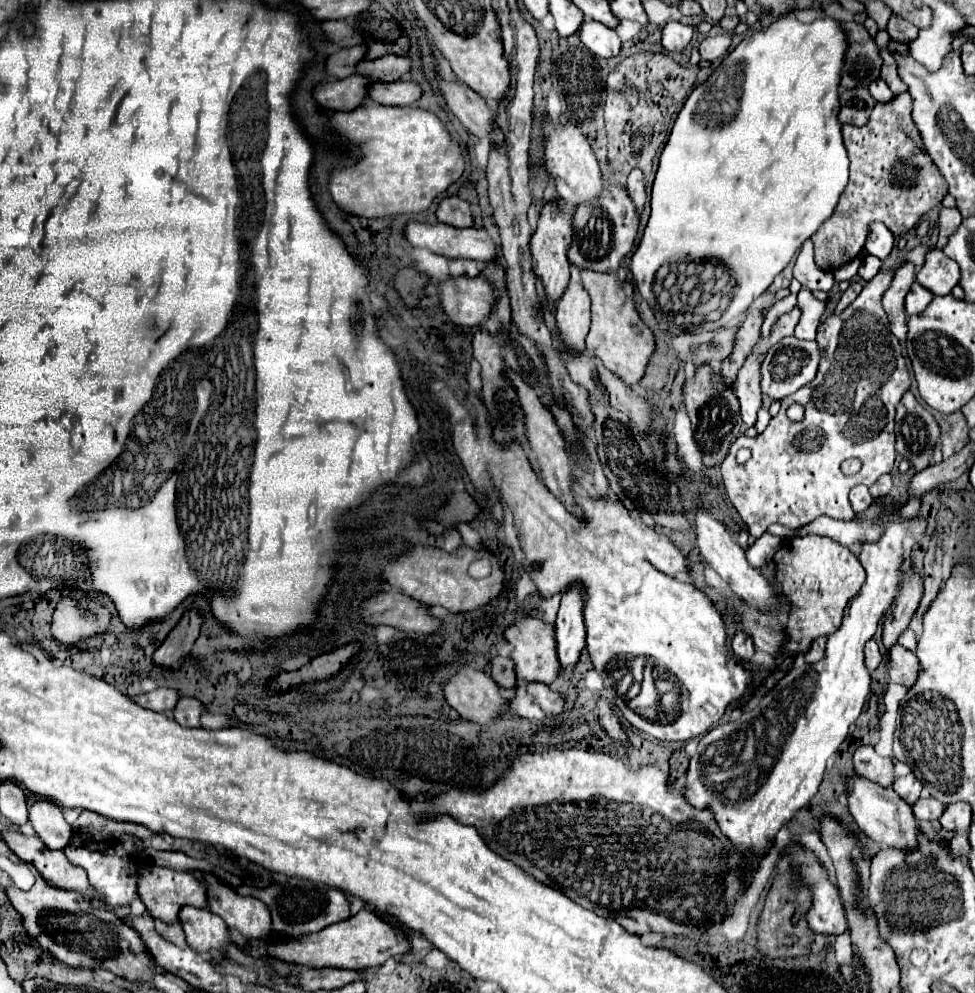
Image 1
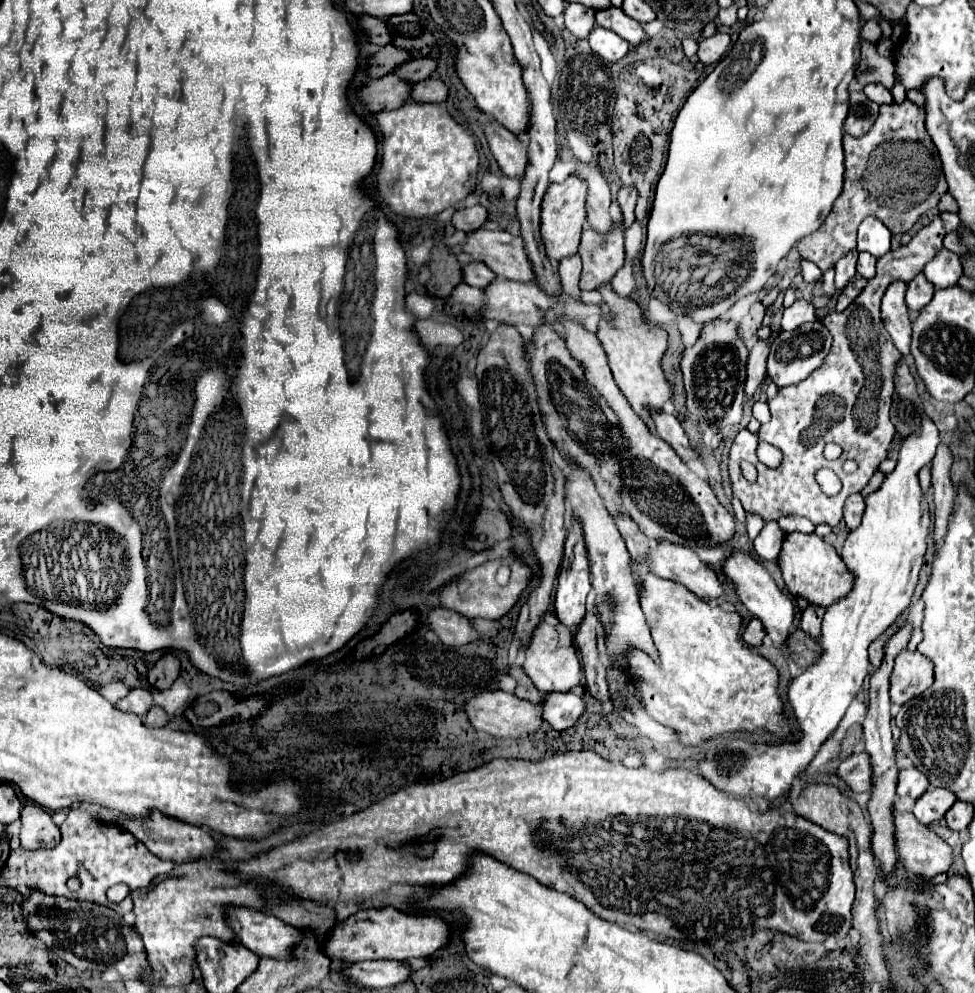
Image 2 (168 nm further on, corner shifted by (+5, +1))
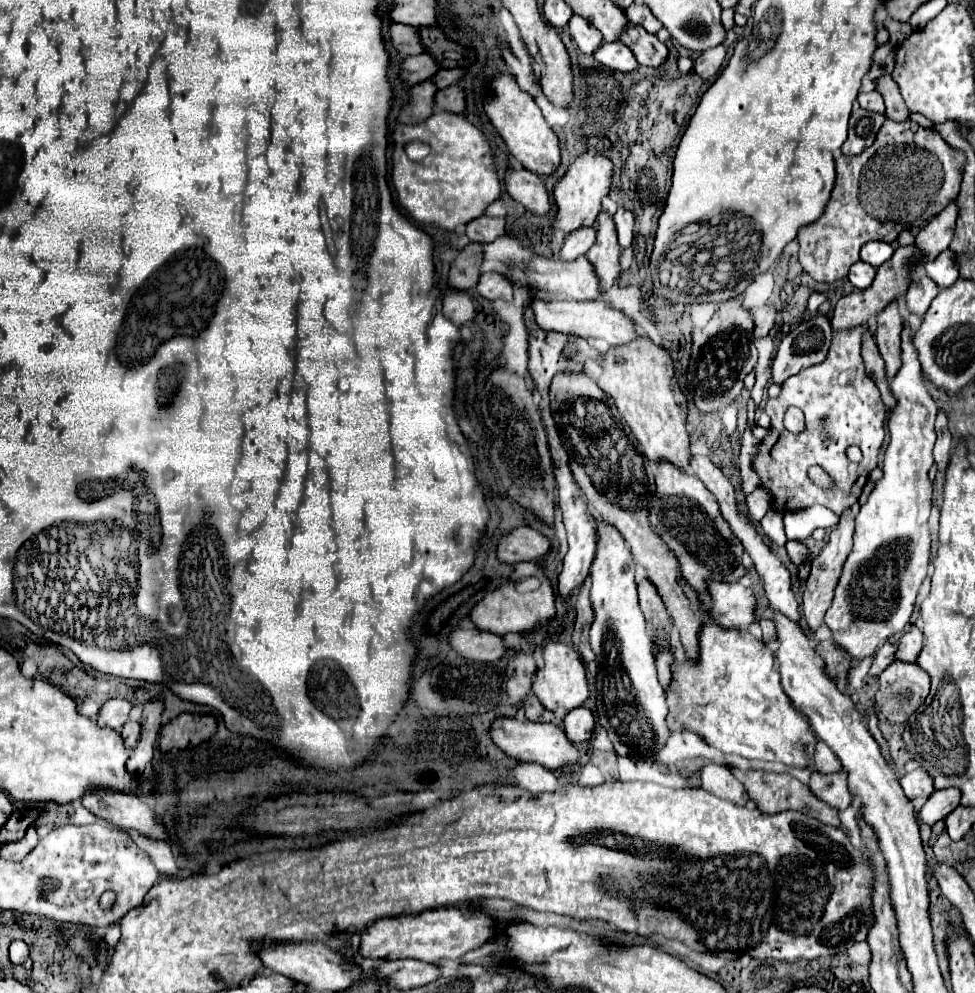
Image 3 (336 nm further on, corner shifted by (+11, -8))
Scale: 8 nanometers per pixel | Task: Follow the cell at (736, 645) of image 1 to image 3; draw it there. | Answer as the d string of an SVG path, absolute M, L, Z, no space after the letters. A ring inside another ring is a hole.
M760 620L762 626L762 642L770 644L772 640L776 640L776 630L774 630L774 622L772 620Z

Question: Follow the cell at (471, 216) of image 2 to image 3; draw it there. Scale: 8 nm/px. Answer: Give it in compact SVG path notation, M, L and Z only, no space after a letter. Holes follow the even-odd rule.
M480 216L466 224L466 236L470 242L494 242L498 236L504 234L504 220L502 218L488 218Z

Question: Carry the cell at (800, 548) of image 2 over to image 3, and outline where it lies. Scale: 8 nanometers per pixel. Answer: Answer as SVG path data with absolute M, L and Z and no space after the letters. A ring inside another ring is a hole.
M788 540L786 550L788 550L788 556L790 556L790 562L796 568L800 568L804 562L808 562L812 558L812 552L808 550L808 546L804 546L802 542L797 540Z

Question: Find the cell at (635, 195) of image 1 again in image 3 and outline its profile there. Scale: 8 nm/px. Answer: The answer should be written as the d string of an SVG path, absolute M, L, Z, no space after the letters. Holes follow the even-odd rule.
M618 208L616 214L614 214L614 224L616 224L616 230L618 230L618 242L622 248L630 246L632 244L632 238L634 238L634 216L630 210L626 208Z

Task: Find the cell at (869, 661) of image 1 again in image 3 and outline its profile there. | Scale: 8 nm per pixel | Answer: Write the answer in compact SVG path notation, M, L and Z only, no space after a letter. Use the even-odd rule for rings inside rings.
M884 642L874 654L870 676L880 676L888 668L888 664L894 662L894 652L896 652L896 646L892 642Z

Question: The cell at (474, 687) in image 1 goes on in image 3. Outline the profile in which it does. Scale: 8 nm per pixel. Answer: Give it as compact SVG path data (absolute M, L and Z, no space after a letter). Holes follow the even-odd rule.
M494 718L490 724L490 738L492 742L510 758L522 760L522 762L536 762L546 768L558 768L568 762L576 762L580 758L578 748L568 742L564 730L554 724L544 722L532 722L532 720L518 720L518 718Z

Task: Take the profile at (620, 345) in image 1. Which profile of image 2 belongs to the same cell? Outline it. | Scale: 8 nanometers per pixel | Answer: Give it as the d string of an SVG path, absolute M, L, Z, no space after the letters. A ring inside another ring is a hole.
M604 285L600 293L602 293L602 305L606 305L610 313L614 313L614 321L600 321L596 333L598 341L602 343L608 355L614 381L620 387L622 395L628 399L628 403L640 415L640 419L650 427L650 431L654 431L654 421L650 413L660 411L664 403L670 401L674 395L672 385L664 377L662 369L662 357L668 349L668 333L662 327L646 323L638 303L632 299L618 297L610 285Z

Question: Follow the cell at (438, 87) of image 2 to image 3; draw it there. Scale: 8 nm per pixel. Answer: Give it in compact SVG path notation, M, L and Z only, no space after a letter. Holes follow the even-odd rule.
M448 86L444 90L438 90L434 96L434 104L438 110L448 110L448 112L464 112L464 92L458 86Z

